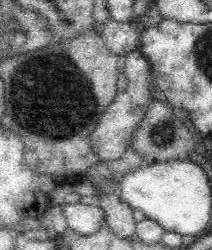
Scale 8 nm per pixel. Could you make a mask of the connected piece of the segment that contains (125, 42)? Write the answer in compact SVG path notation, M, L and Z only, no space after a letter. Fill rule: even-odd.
M108 18L98 28L108 50L116 57L139 51L139 26L136 22L119 22Z

